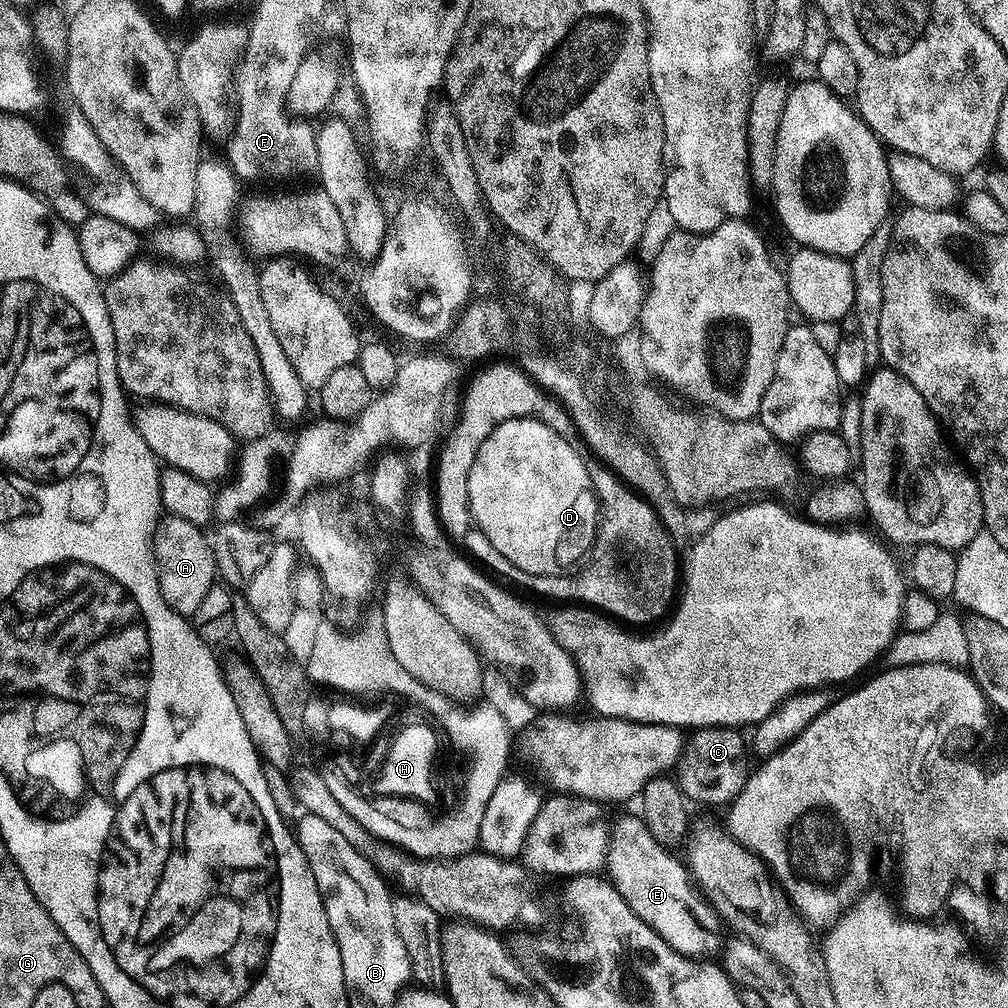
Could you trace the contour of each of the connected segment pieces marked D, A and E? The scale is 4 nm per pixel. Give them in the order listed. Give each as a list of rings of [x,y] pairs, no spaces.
[[[510,418],[506,422],[499,424],[478,446],[478,452],[470,466],[470,474],[468,475],[468,511],[475,527],[482,534],[486,534],[486,538],[502,554],[502,558],[514,562],[514,566],[518,566],[518,570],[525,572],[525,575],[547,578],[567,573],[571,569],[568,568],[571,564],[577,563],[576,565],[579,565],[589,555],[596,539],[596,525],[598,523],[596,494],[592,491],[592,483],[588,477],[588,464],[586,460],[583,460],[572,447],[573,445],[569,441],[562,439],[554,429],[542,422],[531,420],[530,418]]]
[[[165,515],[152,536],[152,555],[156,557],[156,573],[160,576],[160,595],[179,616],[185,618],[190,618],[194,610],[198,610],[202,598],[206,598],[206,590],[210,590],[218,580],[212,545],[200,532],[203,531],[195,524]]]
[[[639,815],[620,816],[611,821],[606,876],[618,894],[622,894],[626,906],[682,956],[704,958],[707,952],[715,953],[721,947],[720,917],[700,895],[681,857],[679,860],[676,854],[663,848]]]

